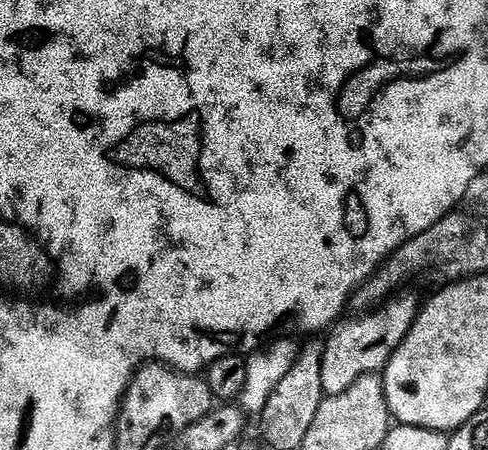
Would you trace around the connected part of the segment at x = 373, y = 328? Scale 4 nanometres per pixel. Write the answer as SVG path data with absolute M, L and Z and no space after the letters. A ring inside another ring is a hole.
M395 295L385 301L373 314L358 314L355 320L343 319L329 333L331 336L324 340L320 370L320 382L326 396L344 394L344 390L348 390L348 386L352 386L356 378L373 376L385 369L392 354L404 342L408 330L412 330L420 311L420 300L414 296L402 295ZM374 314L375 316L370 316Z

